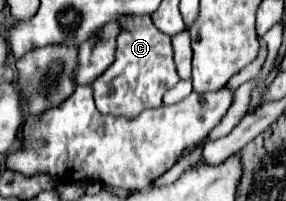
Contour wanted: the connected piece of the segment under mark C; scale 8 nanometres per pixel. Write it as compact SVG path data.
M129 18L129 22L121 24L125 32L121 32L117 38L115 62L109 66L109 72L93 82L95 106L101 114L135 118L143 110L161 106L163 94L179 82L179 76L173 64L171 38L159 32L151 18Z

